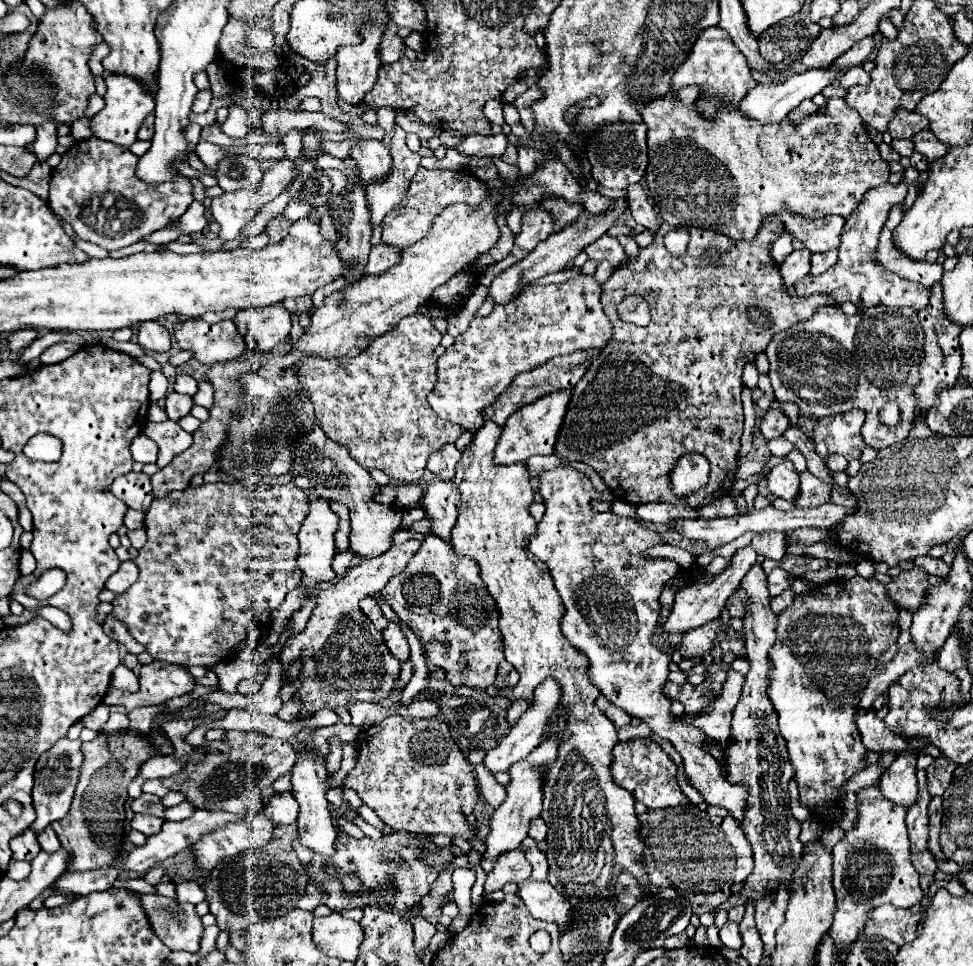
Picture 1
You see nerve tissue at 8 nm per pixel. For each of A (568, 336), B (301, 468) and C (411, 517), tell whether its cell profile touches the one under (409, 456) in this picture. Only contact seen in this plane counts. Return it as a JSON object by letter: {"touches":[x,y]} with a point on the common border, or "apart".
{"A":{"touches":[431,406]},"B":{"touches":[341,444]},"C":"apart"}

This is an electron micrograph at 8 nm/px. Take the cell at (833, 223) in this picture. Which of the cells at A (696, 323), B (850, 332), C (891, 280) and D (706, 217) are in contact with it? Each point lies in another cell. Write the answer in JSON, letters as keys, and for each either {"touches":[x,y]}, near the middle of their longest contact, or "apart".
{"A":{"touches":[781,222]},"B":"apart","C":{"touches":[840,233]},"D":{"touches":[811,218]}}

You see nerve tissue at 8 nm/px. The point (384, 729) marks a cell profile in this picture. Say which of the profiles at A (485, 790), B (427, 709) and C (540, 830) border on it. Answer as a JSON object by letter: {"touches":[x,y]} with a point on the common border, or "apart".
{"A":{"touches":[478,790]},"B":{"touches":[418,717]},"C":"apart"}

